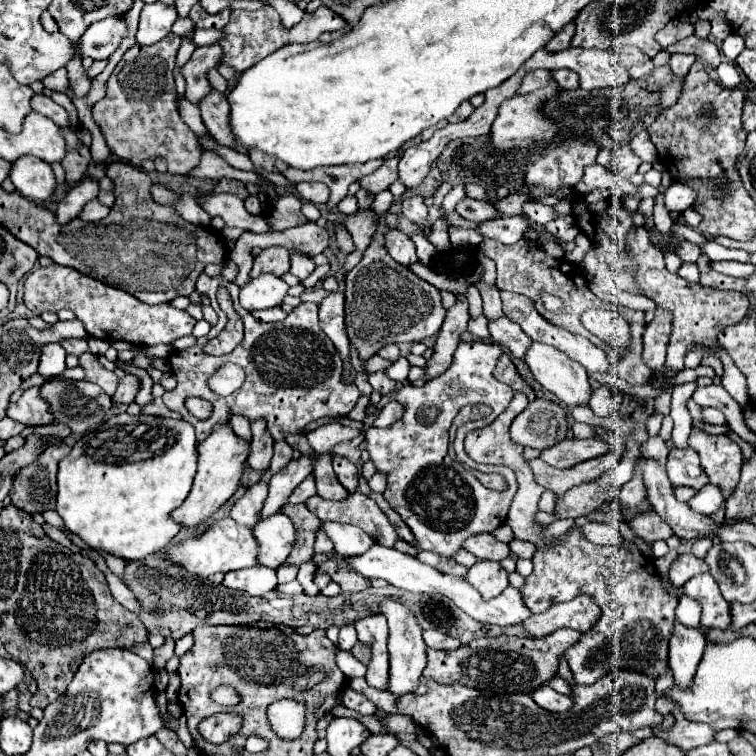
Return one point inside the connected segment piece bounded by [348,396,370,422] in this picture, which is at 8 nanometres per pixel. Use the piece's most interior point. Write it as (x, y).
(358, 413)

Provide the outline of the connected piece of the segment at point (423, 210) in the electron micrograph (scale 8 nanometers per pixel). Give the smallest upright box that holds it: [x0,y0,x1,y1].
[402,194,428,224]

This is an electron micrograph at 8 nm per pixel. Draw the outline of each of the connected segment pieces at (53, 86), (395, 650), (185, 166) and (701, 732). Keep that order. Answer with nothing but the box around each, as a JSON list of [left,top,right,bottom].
[[42,68,68,92],[380,596,426,696],[92,32,202,174],[654,714,716,752]]

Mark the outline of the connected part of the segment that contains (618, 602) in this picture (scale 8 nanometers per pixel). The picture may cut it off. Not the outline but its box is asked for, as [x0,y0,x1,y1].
[466,392,678,686]

